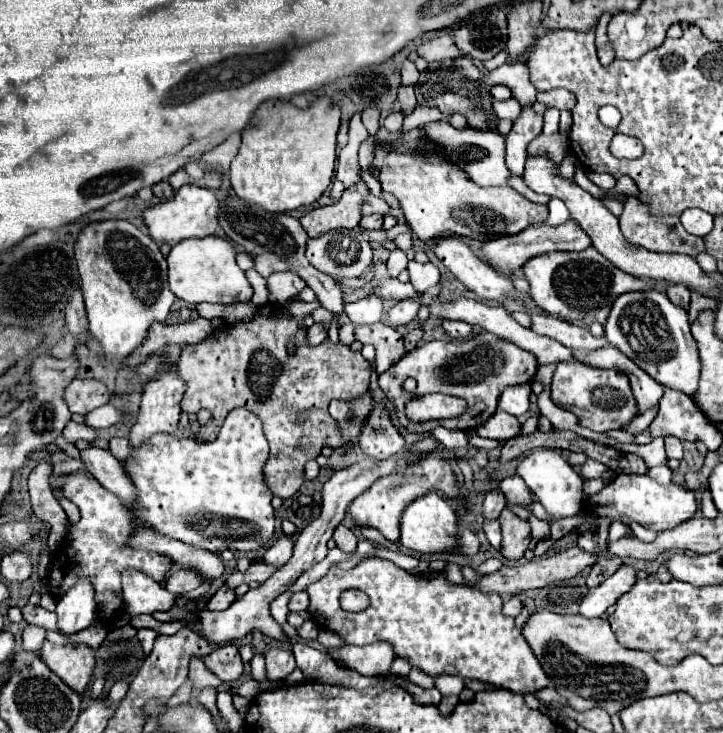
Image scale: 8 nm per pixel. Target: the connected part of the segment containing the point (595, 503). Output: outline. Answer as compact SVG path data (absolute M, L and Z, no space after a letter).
M619 473L599 493L589 495L585 499L585 507L587 507L587 513L593 517L607 517L609 521L621 521L627 517L643 525L645 529L667 531L691 519L693 513L697 511L697 501L695 501L695 493L683 485L675 485L675 483L659 485L647 475Z

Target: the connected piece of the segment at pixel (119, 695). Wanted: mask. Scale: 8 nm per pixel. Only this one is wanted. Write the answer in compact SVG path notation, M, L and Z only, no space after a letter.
M125 679L119 680L110 689L105 699L105 702L109 705L118 703L121 699L123 699L127 691L128 683L125 681Z

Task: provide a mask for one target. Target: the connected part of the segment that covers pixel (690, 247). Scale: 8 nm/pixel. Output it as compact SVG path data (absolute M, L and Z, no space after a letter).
M629 197L625 201L625 209L619 217L619 225L623 229L623 235L635 243L635 245L641 245L649 251L667 251L667 253L685 253L685 255L691 255L691 257L697 257L699 253L705 253L705 243L701 237L697 235L691 235L685 231L685 227L681 225L679 217L677 215L653 215L651 213L651 207L643 201L639 201L637 197Z

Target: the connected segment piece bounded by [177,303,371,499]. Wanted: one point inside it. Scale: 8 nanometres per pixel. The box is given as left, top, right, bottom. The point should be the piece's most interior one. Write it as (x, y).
(275, 384)

